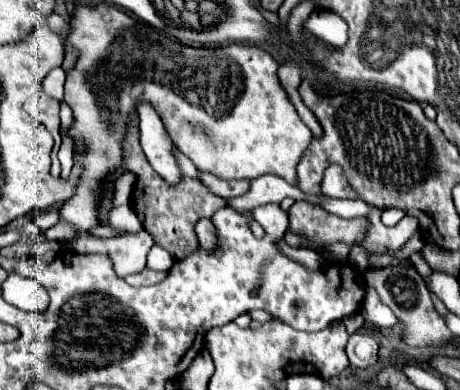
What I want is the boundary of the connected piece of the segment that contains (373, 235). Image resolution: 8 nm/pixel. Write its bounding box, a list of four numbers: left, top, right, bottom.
[360,209,418,253]

